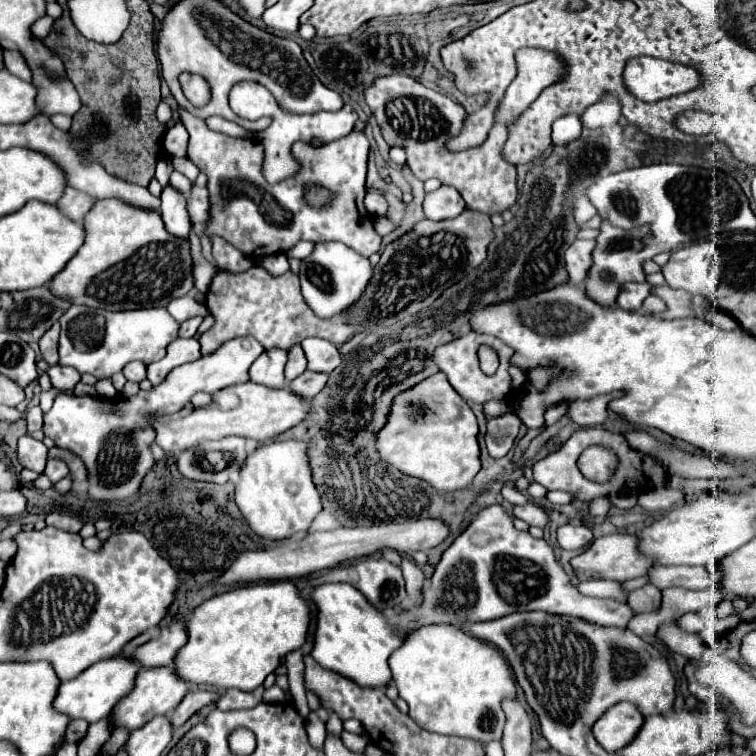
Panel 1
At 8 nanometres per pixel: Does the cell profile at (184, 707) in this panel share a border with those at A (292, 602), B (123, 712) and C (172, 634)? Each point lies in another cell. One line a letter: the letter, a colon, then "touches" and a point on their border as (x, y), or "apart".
A: touches (199, 686)
B: touches (179, 702)
C: apart

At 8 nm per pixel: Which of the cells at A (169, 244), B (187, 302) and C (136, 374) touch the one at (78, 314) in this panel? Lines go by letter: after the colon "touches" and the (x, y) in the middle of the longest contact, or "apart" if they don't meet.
A: touches (117, 310)
B: touches (172, 316)
C: touches (135, 360)

